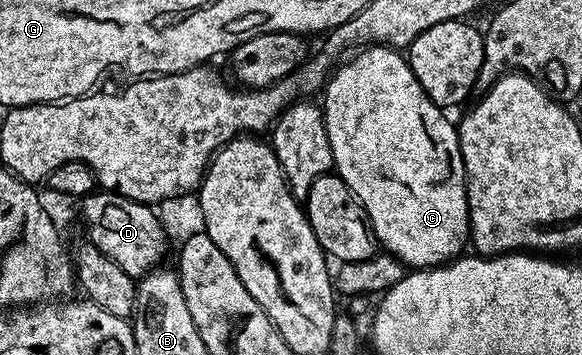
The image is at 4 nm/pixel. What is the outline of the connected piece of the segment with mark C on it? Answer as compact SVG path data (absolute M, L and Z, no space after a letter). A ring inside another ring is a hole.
M375 43L361 49L353 61L329 76L322 90L335 172L364 204L376 240L387 252L416 269L443 265L465 252L470 237L468 190L457 126L451 125L449 114L422 91L403 52Z

